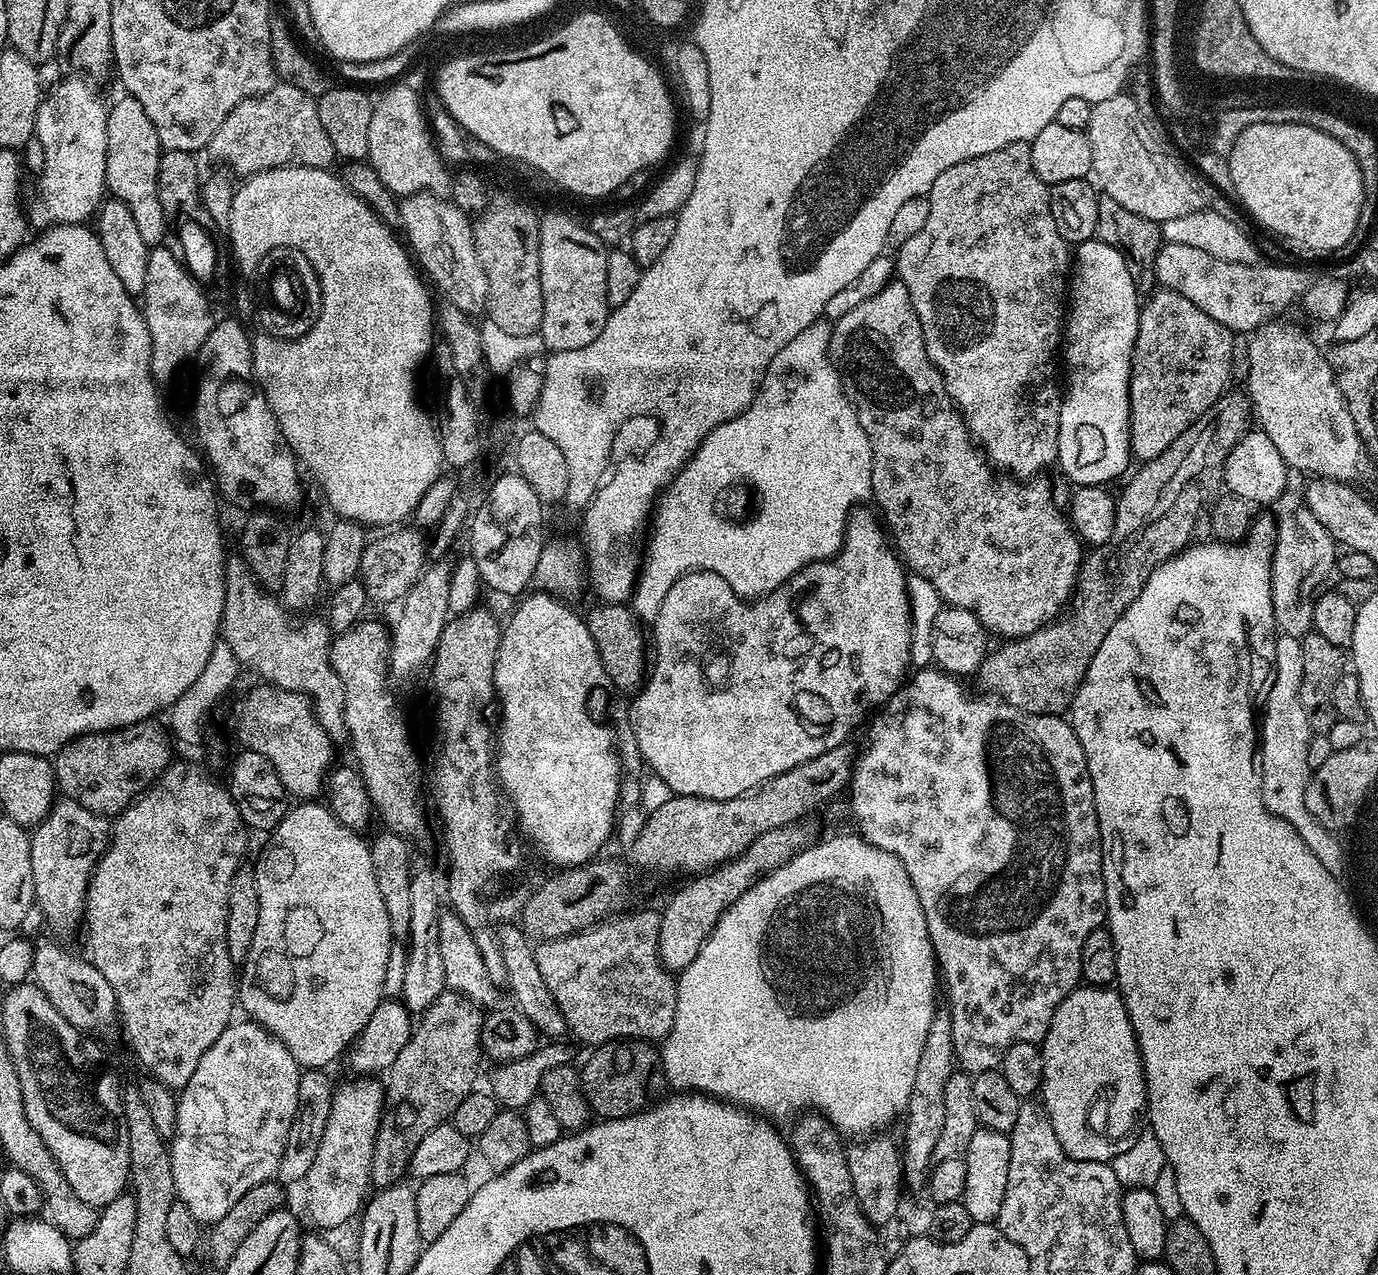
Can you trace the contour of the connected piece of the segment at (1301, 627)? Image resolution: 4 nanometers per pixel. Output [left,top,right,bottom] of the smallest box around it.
[1270,506,1337,638]

